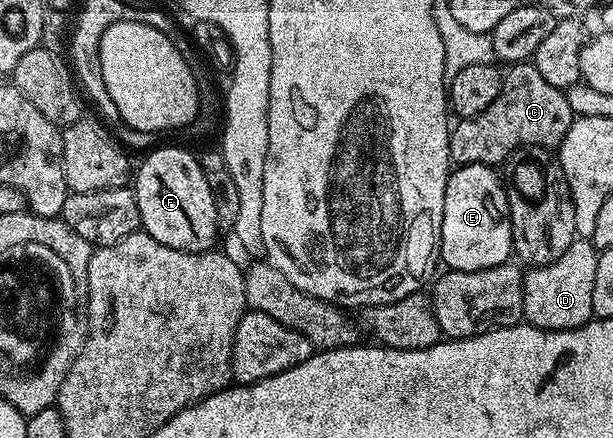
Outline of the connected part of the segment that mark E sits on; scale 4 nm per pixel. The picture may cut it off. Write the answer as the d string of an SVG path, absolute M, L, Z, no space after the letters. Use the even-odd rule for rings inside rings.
M461 164L447 177L445 206L439 231L438 259L444 269L452 272L476 272L479 268L492 268L512 259L511 219L507 213L507 190L494 167L489 164Z

